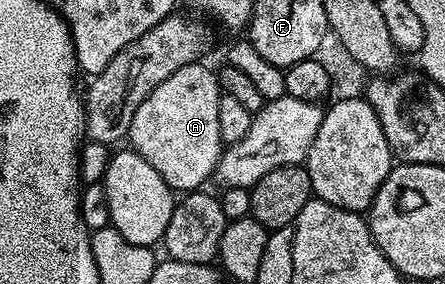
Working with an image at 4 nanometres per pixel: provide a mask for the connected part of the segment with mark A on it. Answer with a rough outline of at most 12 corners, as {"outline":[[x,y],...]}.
{"outline":[[219,74],[168,75],[128,134],[175,191],[201,190],[224,152]]}

